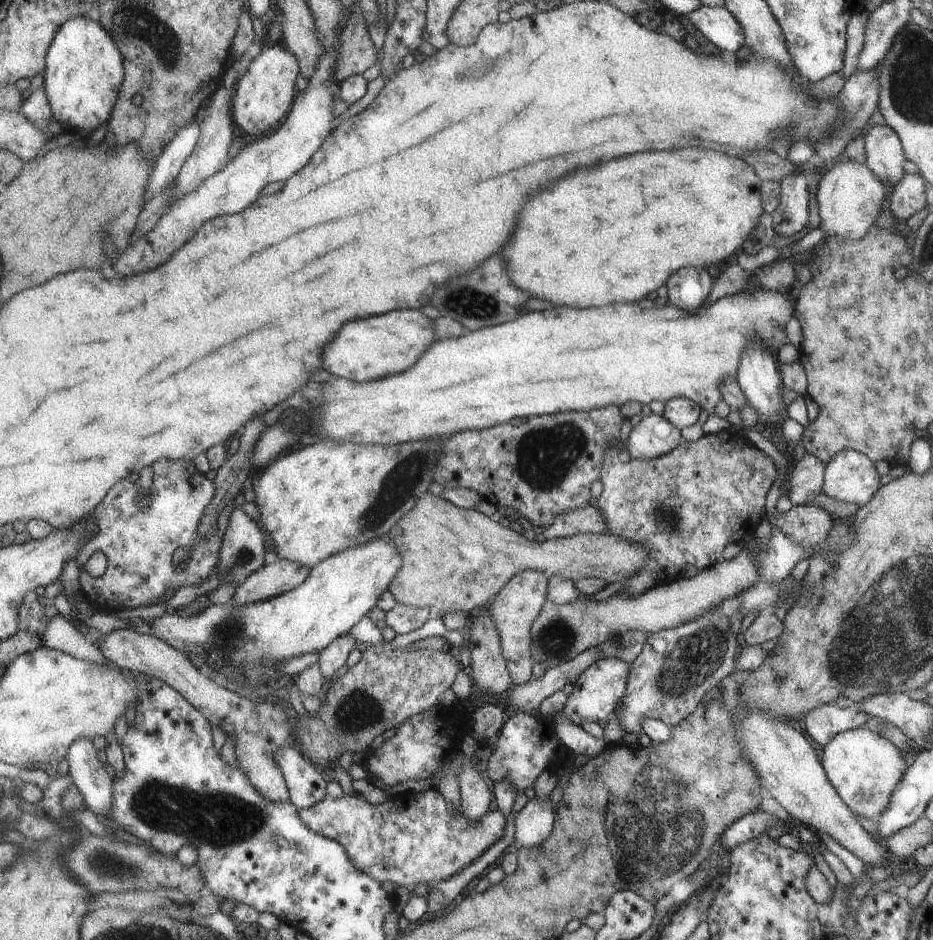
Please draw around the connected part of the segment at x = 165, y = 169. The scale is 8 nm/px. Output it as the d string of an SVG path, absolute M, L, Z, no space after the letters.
M194 120L186 128L182 128L177 138L156 158L156 166L154 166L153 174L150 175L144 202L152 200L156 192L160 192L164 186L174 182L186 159L192 154L198 142L198 136L200 136L200 125Z

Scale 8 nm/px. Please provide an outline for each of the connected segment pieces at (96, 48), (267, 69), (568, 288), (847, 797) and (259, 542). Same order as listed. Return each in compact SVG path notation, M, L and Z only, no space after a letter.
M90 16L68 20L50 49L44 84L54 109L55 120L66 126L95 132L113 119L126 82L126 55L102 21Z
M262 46L259 54L252 60L246 73L236 80L234 94L234 126L244 136L256 136L266 132L270 126L278 124L288 110L292 110L294 102L294 84L301 70L300 61L286 46Z
M700 148L638 152L634 156L622 156L618 160L608 160L606 164L596 164L594 168L580 168L576 172L570 172L570 176L556 180L542 192L534 192L534 196L530 196L530 204L526 204L526 212L522 212L522 224L518 224L518 232L514 232L514 240L506 244L502 256L510 260L509 272L518 288L526 288L526 292L534 292L534 298L550 300L556 307L562 304L570 308L588 308L604 306L610 302L634 303L666 284L670 275L680 270L680 266L710 266L728 258L742 246L742 242L746 242L746 238L756 226L758 216L762 216L760 176L752 165L742 162L739 156Z
M864 727L836 734L826 746L823 746L822 764L834 788L840 793L842 800L854 809L854 814L865 816L875 823L890 806L893 792L905 778L906 770L906 762L900 754L900 748Z
M242 506L230 508L226 516L226 522L224 522L224 531L222 533L221 558L218 560L217 567L214 568L214 571L210 572L210 576L222 576L218 588L232 584L236 590L246 580L249 574L252 574L264 564L264 542L267 536L264 530L258 526L258 523L244 512Z

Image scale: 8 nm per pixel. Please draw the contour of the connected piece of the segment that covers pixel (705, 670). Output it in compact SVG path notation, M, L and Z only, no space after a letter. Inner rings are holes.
M717 608L710 609L683 625L651 633L642 652L630 663L633 668L628 690L625 692L624 698L620 700L622 702L622 708L618 714L620 726L624 732L634 734L638 738L645 732L646 719L658 719L669 727L680 724L682 720L697 710L698 704L710 690L718 687L722 679L735 670L736 656L738 656L736 634L730 632L730 622L728 622L726 614Z

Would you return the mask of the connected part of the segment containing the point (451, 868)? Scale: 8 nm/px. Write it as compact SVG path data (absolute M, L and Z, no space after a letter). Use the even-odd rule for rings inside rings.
M435 788L424 792L406 791L390 796L382 804L368 803L364 798L344 795L342 798L326 796L320 802L305 809L299 809L301 819L315 833L339 841L349 855L352 863L363 873L368 873L378 882L392 882L396 887L413 889L418 884L427 884L449 879L464 867L472 864L490 846L496 844L504 835L506 817L500 810L484 814L478 822L470 822L461 810L450 810L446 798Z

